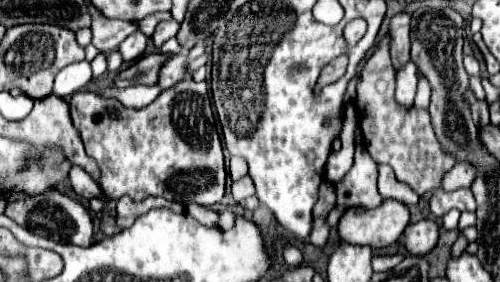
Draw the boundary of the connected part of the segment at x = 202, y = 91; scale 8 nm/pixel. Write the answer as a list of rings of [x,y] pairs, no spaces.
[[[179,82],[173,88],[163,90],[149,106],[139,110],[123,106],[117,98],[103,98],[95,92],[75,92],[71,98],[71,118],[73,126],[83,138],[87,156],[99,164],[99,182],[107,198],[119,200],[125,194],[129,194],[133,200],[161,196],[183,206],[193,202],[201,206],[213,206],[221,202],[225,194],[223,146],[217,134],[207,82]]]

